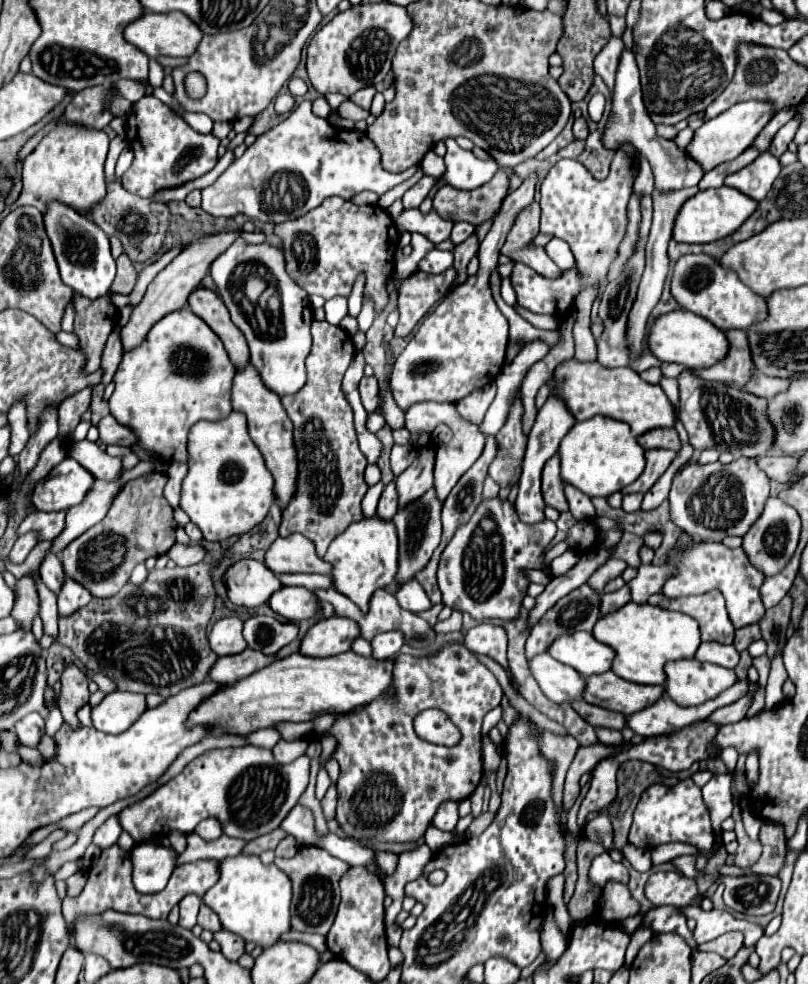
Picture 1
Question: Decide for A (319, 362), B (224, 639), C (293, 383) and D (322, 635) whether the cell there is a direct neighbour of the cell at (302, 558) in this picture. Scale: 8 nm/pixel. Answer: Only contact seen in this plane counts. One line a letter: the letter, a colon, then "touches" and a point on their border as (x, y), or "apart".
A: touches (307, 539)
B: apart
C: apart
D: apart

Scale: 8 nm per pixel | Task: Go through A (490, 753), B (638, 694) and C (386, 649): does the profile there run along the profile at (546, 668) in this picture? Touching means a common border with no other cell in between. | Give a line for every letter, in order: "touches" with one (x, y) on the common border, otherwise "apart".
A: apart
B: touches (583, 687)
C: apart

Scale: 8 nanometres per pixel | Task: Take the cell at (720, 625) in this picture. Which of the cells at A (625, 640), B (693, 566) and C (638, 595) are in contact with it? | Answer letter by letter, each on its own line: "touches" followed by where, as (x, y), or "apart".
A: touches (680, 612)
B: touches (704, 593)
C: touches (653, 594)

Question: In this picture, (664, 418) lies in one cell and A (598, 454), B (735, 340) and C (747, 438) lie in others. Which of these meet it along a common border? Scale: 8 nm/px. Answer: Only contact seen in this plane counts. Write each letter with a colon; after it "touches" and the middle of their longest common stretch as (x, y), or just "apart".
A: touches (611, 418)
B: apart
C: touches (677, 412)

